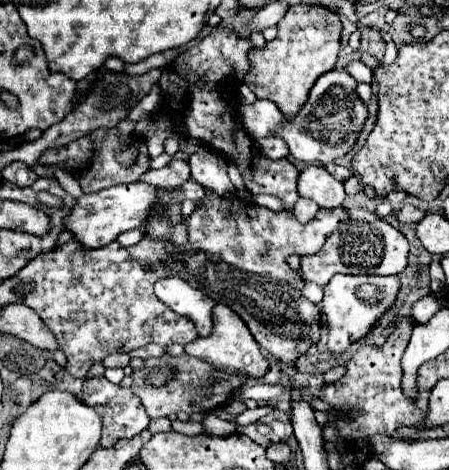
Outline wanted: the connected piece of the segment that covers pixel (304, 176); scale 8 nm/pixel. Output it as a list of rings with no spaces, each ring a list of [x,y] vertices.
[[[307,166],[299,174],[299,196],[311,198],[319,208],[337,208],[345,200],[343,182],[335,180],[323,166]]]

